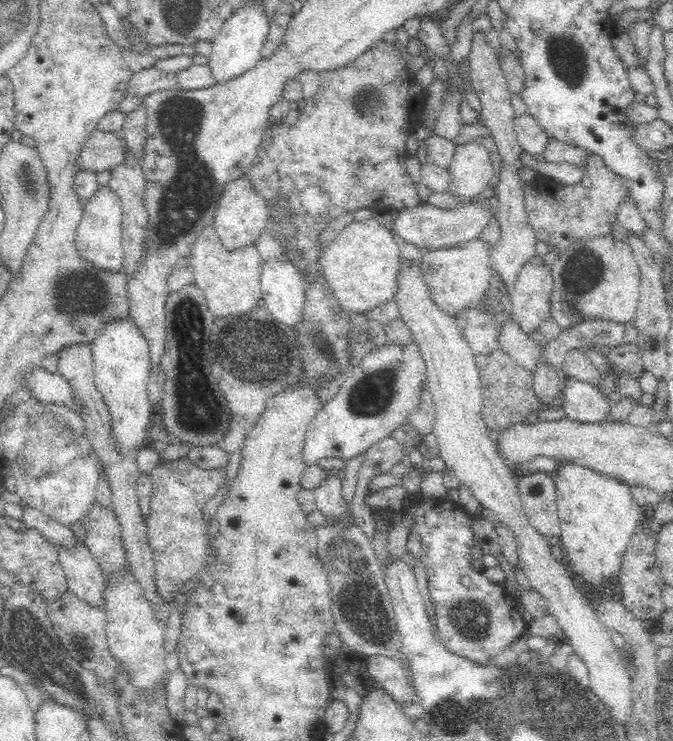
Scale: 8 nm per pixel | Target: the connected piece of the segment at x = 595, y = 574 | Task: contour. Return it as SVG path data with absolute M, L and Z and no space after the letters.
M565 463L554 474L554 479L562 562L584 594L606 597L604 590L608 590L610 582L604 580L619 577L627 546L643 518L643 506L634 502L628 485L598 475L585 466Z

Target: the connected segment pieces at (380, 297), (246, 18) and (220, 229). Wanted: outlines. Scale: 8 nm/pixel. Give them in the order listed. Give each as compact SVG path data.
M370 217L346 225L324 248L320 264L340 305L352 315L358 315L393 300L400 254L394 232Z
M258 5L240 9L239 12L228 18L218 36L210 42L207 67L210 69L216 85L226 84L226 82L240 77L243 72L250 70L260 60L260 50L263 47L271 21L263 10L264 7L258 7Z
M242 177L224 188L224 194L220 196L220 204L216 208L211 225L216 230L216 236L220 236L220 244L224 249L234 252L254 244L258 236L268 232L268 211L262 199L250 187L250 183Z

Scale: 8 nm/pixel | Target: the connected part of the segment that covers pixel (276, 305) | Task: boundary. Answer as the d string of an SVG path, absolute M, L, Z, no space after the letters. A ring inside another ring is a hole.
M268 256L262 260L259 276L268 314L274 321L291 327L300 321L303 302L301 276L297 270L280 257Z

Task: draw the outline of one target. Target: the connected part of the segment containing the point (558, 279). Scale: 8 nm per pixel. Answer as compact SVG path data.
M586 234L584 238L572 238L568 248L552 256L552 276L554 292L552 293L551 319L560 328L566 328L585 317L604 317L614 321L632 322L635 317L636 304L639 300L641 268L635 259L632 247L624 244L612 234Z

